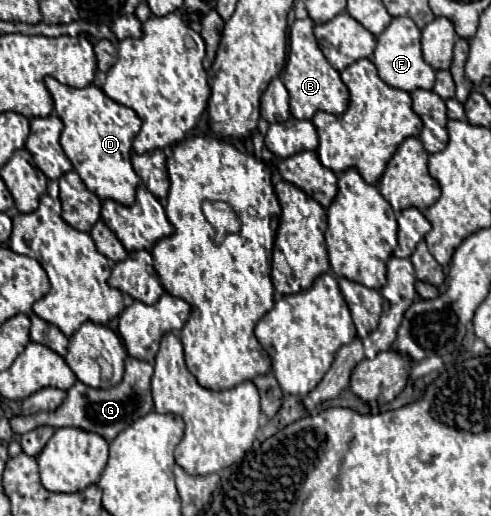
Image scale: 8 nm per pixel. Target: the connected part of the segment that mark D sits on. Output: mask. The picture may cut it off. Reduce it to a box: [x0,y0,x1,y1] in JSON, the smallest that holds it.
[45,76,141,206]

